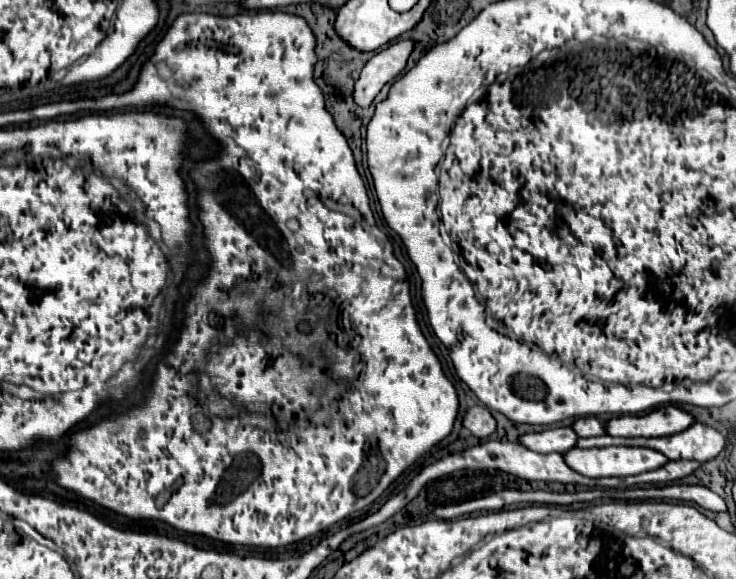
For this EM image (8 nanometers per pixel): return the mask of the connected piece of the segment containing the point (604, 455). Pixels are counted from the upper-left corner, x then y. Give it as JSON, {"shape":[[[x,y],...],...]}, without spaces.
{"shape":[[[607,446],[607,448],[571,448],[563,454],[565,464],[589,478],[603,476],[635,476],[655,470],[667,462],[663,454],[651,448]]]}

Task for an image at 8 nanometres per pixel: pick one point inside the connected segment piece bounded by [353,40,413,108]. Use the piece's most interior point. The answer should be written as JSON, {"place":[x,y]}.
{"place":[386,64]}

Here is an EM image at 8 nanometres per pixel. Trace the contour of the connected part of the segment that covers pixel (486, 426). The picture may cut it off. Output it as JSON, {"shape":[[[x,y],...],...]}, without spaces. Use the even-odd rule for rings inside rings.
{"shape":[[[471,406],[463,416],[463,426],[477,438],[489,438],[495,432],[495,418],[485,406]]]}

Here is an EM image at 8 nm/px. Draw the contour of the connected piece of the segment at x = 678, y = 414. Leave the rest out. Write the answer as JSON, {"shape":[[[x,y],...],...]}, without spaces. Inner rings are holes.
{"shape":[[[661,406],[641,416],[617,416],[605,424],[611,436],[671,436],[693,424],[693,416],[677,406]]]}

